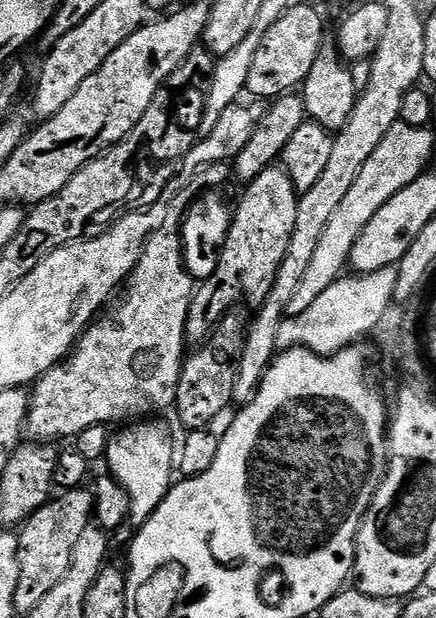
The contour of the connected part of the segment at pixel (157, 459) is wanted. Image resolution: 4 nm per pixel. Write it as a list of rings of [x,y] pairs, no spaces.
[[[146,420],[123,427],[111,437],[106,449],[105,463],[108,464],[111,477],[128,492],[130,502],[129,521],[136,526],[141,526],[154,514],[156,508],[163,502],[173,483],[174,465],[176,462],[176,440],[174,442],[169,428],[158,422],[160,420]]]

